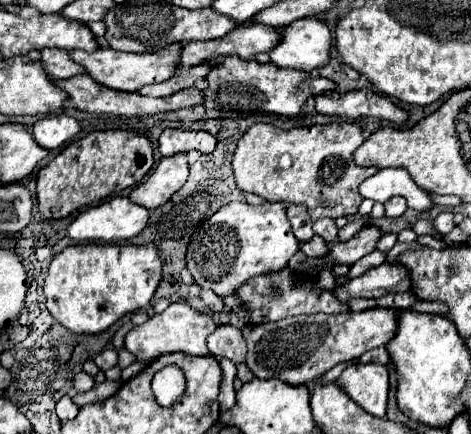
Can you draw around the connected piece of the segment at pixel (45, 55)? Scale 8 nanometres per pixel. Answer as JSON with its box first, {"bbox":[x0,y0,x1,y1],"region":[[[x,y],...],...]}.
{"bbox":[40,48,84,80],"region":[[[44,48],[40,52],[42,56],[42,66],[46,70],[46,74],[54,80],[58,78],[72,78],[76,74],[84,74],[84,70],[80,70],[74,60],[68,58],[68,52],[66,50],[60,50],[60,48]]]}

